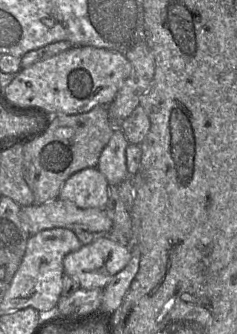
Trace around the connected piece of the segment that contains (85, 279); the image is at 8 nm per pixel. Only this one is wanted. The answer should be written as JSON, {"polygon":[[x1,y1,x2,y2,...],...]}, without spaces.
{"polygon":[[98,235,95,240,79,250,67,254,63,260,64,273,70,276,81,289,104,289,131,258,130,246,122,245,109,235]]}

